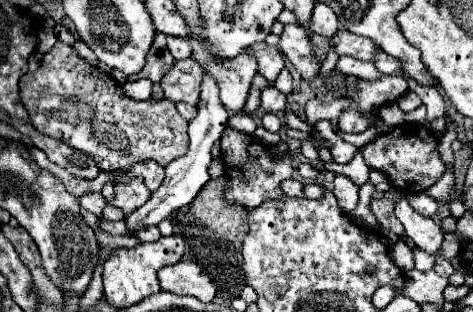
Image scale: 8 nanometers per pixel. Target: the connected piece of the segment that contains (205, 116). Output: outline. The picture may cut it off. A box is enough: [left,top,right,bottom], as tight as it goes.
[126,70,230,230]

